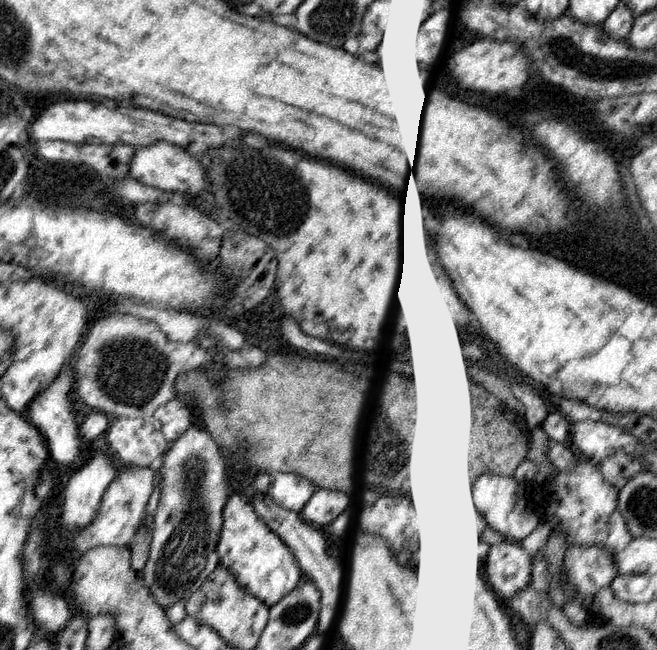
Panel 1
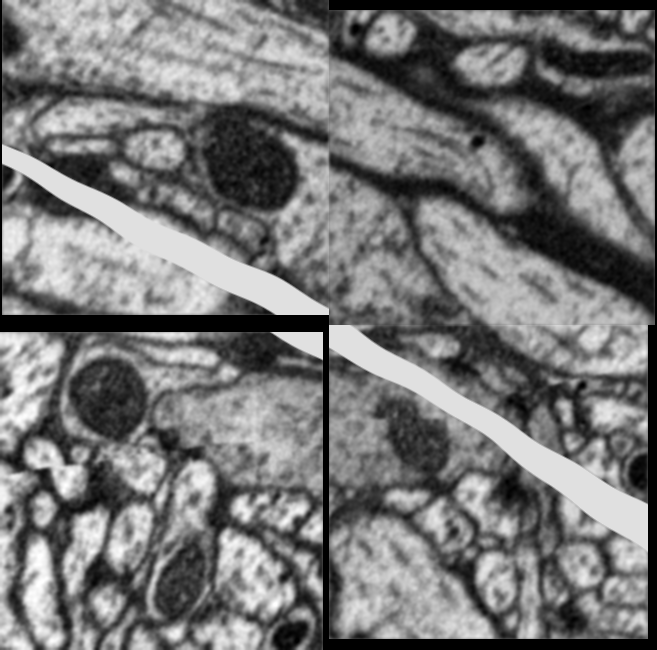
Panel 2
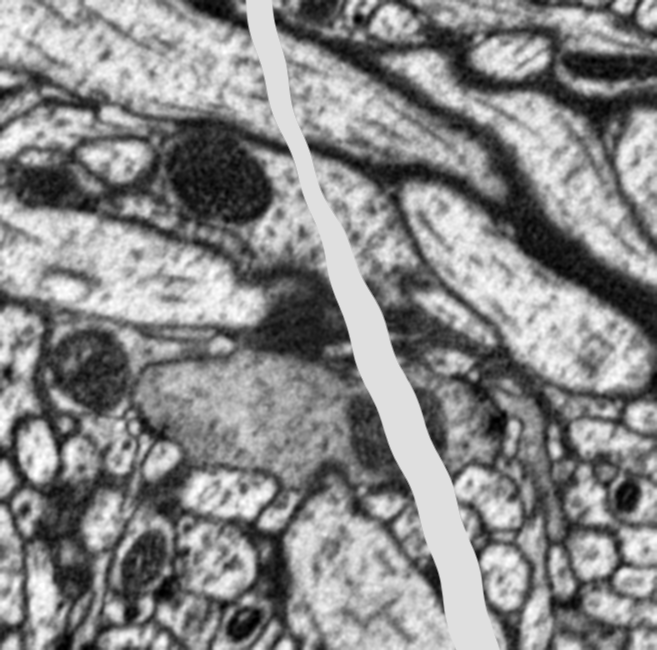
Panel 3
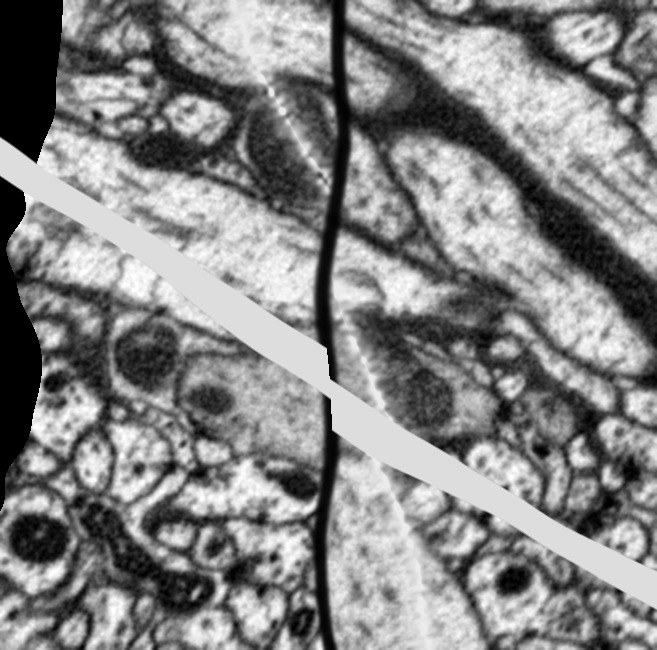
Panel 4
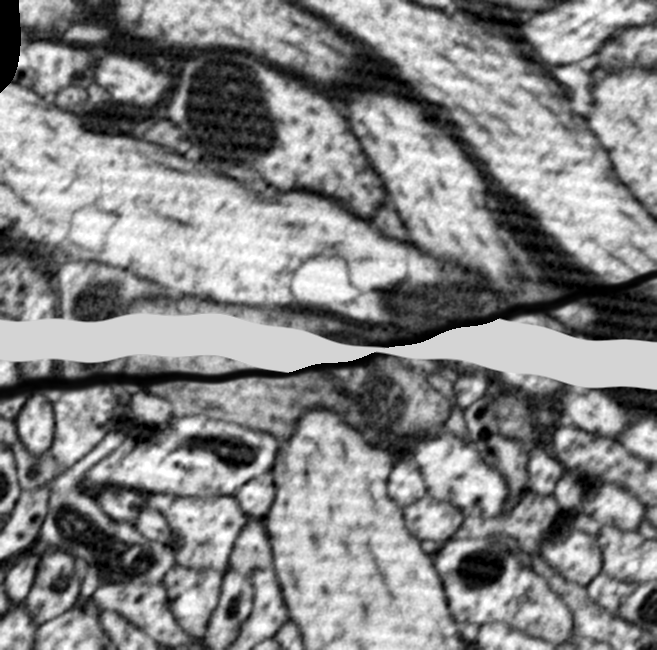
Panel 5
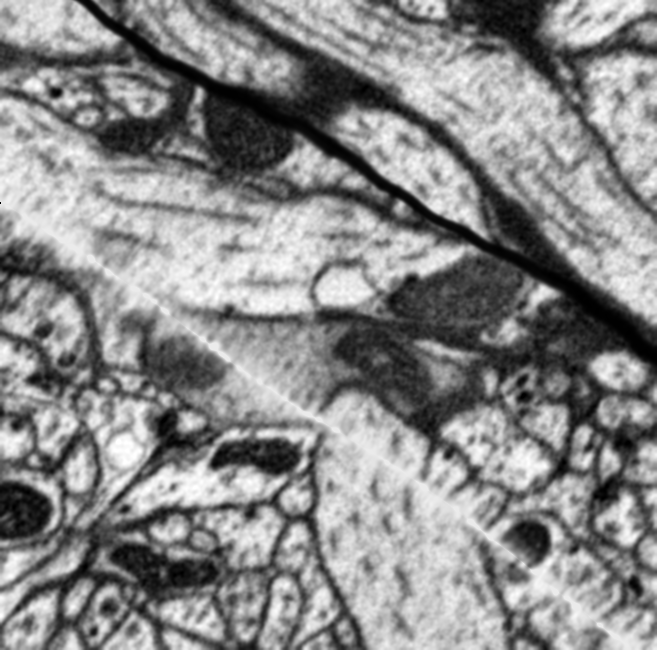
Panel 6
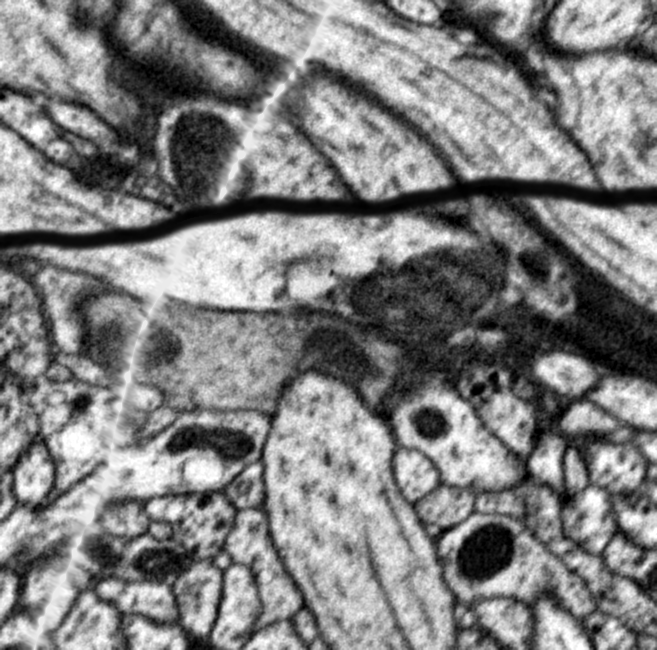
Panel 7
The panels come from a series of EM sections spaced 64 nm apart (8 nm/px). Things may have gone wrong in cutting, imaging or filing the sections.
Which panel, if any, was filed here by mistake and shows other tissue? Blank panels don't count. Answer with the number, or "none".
none

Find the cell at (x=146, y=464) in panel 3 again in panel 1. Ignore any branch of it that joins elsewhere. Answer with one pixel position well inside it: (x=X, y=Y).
(x=185, y=544)

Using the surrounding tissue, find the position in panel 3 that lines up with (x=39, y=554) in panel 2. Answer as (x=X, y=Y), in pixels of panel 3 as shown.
(x=4, y=531)

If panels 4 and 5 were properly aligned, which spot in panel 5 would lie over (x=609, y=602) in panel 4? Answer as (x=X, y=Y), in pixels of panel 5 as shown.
(x=573, y=599)

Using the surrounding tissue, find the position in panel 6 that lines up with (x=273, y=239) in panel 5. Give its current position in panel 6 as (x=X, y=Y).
(x=294, y=250)

